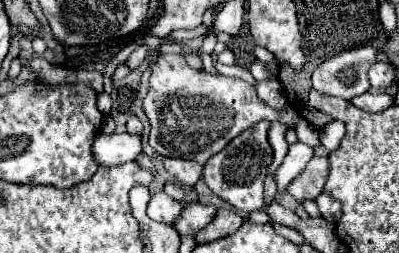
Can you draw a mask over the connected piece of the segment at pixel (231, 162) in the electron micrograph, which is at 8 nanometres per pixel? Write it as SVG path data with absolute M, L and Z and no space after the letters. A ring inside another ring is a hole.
M261 121L249 127L239 137L235 137L223 151L213 155L203 167L203 179L207 187L241 213L251 213L265 205L263 203L263 181L267 175L267 167L273 159L273 149L267 141L267 129L269 129L267 121Z

